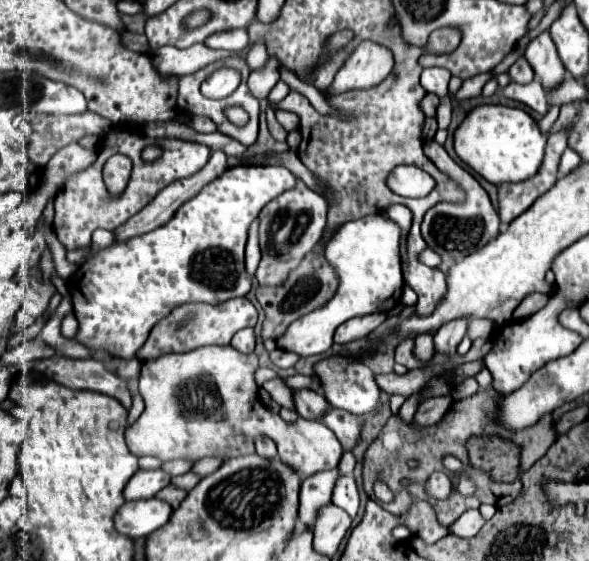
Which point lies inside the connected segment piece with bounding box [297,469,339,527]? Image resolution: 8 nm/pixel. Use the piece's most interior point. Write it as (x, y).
(315, 491)

